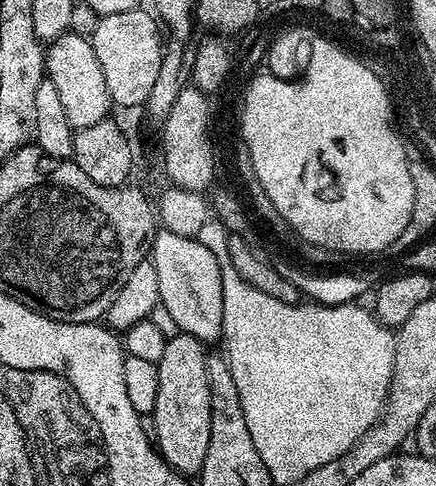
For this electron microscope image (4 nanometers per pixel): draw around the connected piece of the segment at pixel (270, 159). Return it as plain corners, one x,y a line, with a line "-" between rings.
326,43
316,46
313,51
312,66
310,74
303,83
290,86
286,83
277,83
273,76
269,74
257,73
254,78
248,80
248,85
252,88
249,91
248,110
245,113
245,133
249,138
250,147
253,149
252,160
256,162
256,171
260,172
261,180
268,187
269,195
273,201
281,208
281,211
288,215
290,223
301,231
302,235
309,236
309,239
316,240
317,243
329,244
330,247
337,248
347,256
369,255
372,251
381,251
392,248
393,243
407,229
407,221
411,221
411,209
415,205
415,185
411,185
411,173
408,169
407,143
397,136
398,128
395,126
395,112
391,106
389,92
379,77
373,78
373,74
365,71
357,63
345,55
338,54
333,47
326,46

